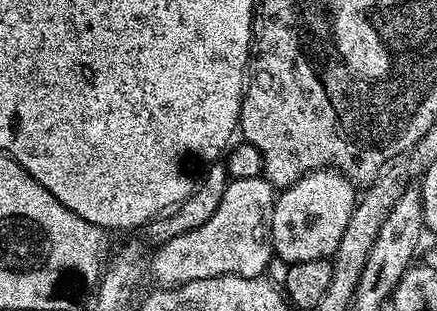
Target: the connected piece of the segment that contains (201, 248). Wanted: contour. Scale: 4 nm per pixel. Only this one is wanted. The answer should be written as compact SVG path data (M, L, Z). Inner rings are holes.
M260 175L253 179L231 179L225 187L225 195L217 206L216 213L197 231L189 231L185 235L177 235L164 245L158 246L149 261L149 273L159 287L178 287L185 283L193 283L197 279L210 277L261 277L268 271L267 264L273 261L271 252L271 216L275 206L277 190Z

